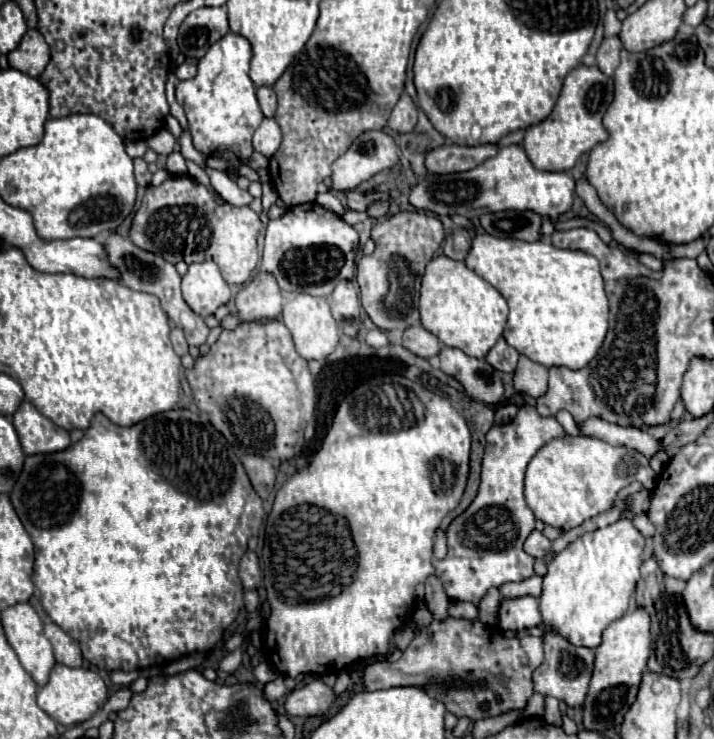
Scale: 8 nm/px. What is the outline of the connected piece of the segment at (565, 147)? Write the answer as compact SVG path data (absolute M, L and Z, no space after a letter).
M579 65L575 67L563 83L561 95L553 113L541 121L525 129L523 149L531 163L543 171L569 171L577 159L591 151L597 143L607 139L607 129L603 127L603 115L613 99L613 77L607 77L599 67Z

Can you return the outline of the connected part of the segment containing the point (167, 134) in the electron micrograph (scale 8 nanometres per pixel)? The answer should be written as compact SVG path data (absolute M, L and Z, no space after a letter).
M161 129L161 131L157 131L153 137L147 139L147 145L149 145L151 149L155 149L159 155L169 155L169 153L173 151L175 143L177 143L175 135L173 135L171 131L167 131L167 129Z

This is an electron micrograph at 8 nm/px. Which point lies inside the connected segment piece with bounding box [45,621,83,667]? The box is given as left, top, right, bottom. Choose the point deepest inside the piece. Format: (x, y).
(67, 652)

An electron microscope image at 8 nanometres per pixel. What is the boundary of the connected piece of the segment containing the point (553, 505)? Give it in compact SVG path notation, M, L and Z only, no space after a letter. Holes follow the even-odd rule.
M565 435L549 441L531 459L525 473L525 501L543 523L557 529L571 529L599 513L609 511L617 493L635 479L645 485L655 485L655 473L641 453L627 447L613 447L587 435ZM645 475L649 475L649 479L645 479Z

